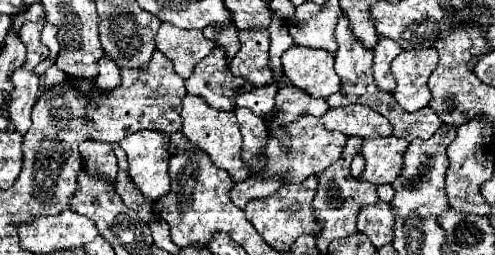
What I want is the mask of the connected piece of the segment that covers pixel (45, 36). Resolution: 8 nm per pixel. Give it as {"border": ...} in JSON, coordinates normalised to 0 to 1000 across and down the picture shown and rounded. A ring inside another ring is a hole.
{"border":[[[93,94],[89,102],[89,118],[85,118],[85,173],[97,180],[97,196],[101,196],[101,220],[97,227],[101,235],[117,220],[121,180],[117,180],[117,149],[113,149],[113,110],[105,94]]]}

